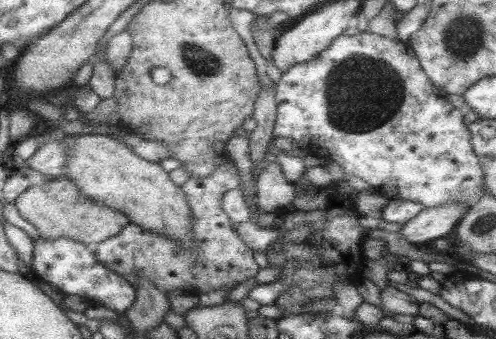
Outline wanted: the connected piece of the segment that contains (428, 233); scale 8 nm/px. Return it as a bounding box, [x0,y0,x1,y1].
[399,203,471,246]

